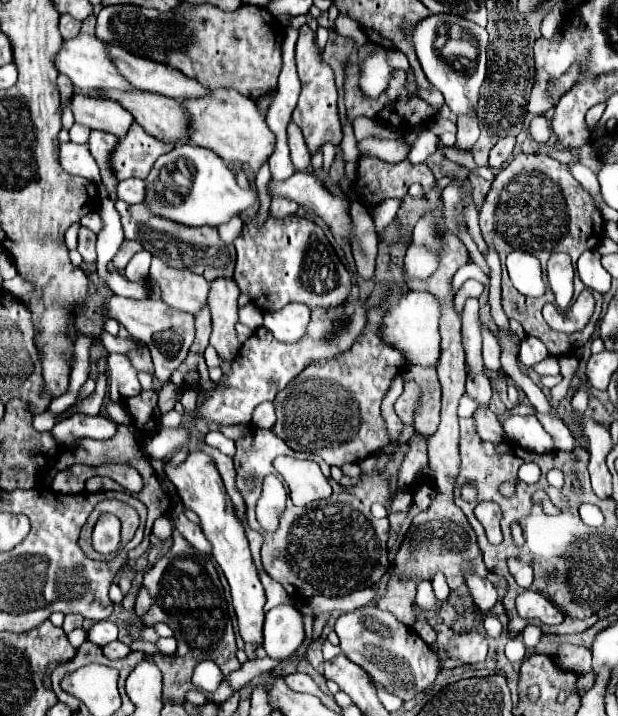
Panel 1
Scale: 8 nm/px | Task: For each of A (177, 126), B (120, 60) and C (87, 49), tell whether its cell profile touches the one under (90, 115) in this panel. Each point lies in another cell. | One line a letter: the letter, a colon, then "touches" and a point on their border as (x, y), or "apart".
A: touches (119, 104)
B: apart
C: touches (85, 93)

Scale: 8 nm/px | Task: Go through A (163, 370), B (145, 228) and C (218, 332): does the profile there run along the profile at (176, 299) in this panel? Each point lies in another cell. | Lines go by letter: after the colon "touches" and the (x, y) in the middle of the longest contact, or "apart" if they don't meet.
A: touches (176, 309)
B: touches (181, 268)
C: touches (208, 292)

